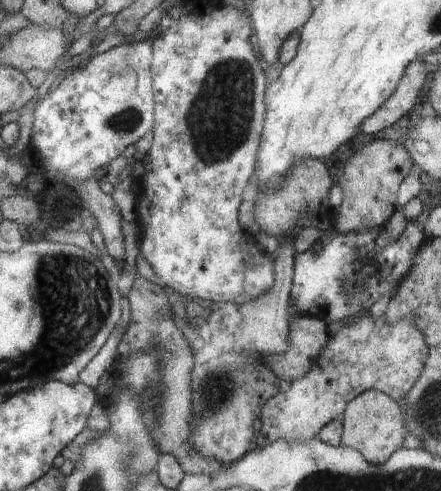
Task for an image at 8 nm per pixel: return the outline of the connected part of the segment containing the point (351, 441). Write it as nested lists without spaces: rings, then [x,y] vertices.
[[[374,389],[367,390],[347,405],[342,418],[343,435],[341,444],[359,450],[368,462],[382,465],[404,442],[404,420],[400,406],[390,395]]]

